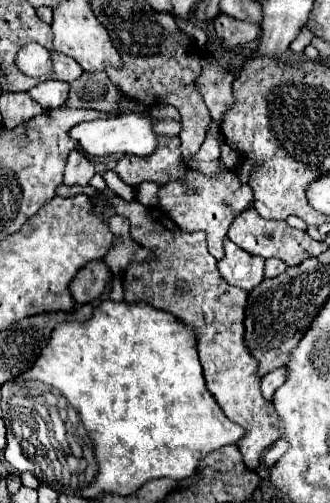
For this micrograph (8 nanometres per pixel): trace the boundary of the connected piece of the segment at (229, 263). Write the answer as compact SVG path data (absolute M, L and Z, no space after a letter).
M230 239L224 241L226 257L218 261L218 271L222 277L244 291L252 291L264 281L264 259L254 257L246 251L242 251L238 245L234 245Z

